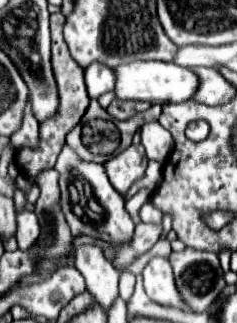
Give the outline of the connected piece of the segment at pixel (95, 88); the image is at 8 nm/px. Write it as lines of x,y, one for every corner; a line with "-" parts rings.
95,62
95,64
91,64
85,70
85,86
87,86
89,98
97,100
101,94
113,90
113,86
115,86
115,74
113,74
111,68

